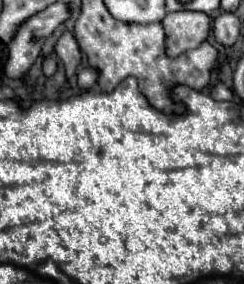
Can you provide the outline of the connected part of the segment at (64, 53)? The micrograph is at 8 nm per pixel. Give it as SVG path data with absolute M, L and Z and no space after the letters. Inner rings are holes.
M64 32L58 40L56 40L56 46L54 46L54 52L56 56L62 60L62 64L70 70L76 70L76 66L80 64L82 60L82 52L78 48L78 42L74 40L74 36L70 32Z

